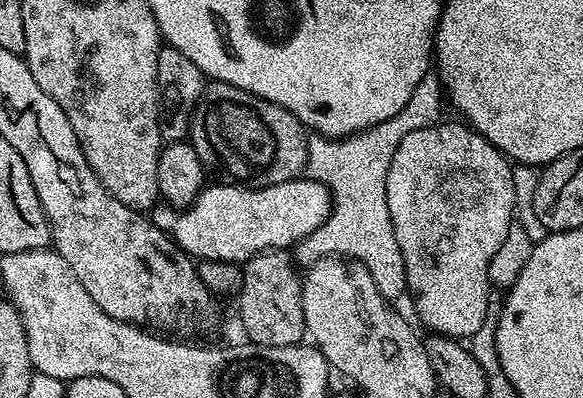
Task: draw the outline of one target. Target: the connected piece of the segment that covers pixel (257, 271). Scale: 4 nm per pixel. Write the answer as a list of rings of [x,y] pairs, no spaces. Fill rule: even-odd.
[[[261,250],[241,266],[243,288],[235,299],[241,326],[250,343],[258,346],[295,346],[306,337],[301,280],[294,259],[285,250]]]

